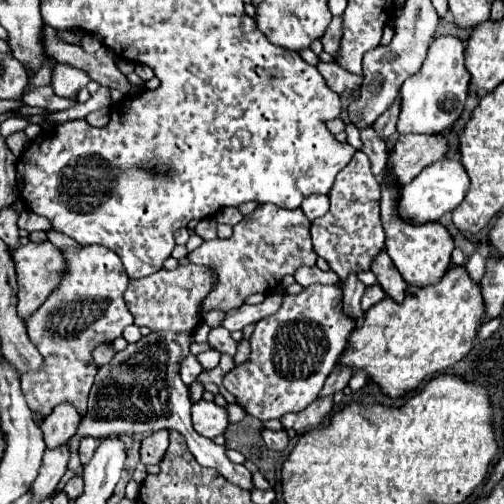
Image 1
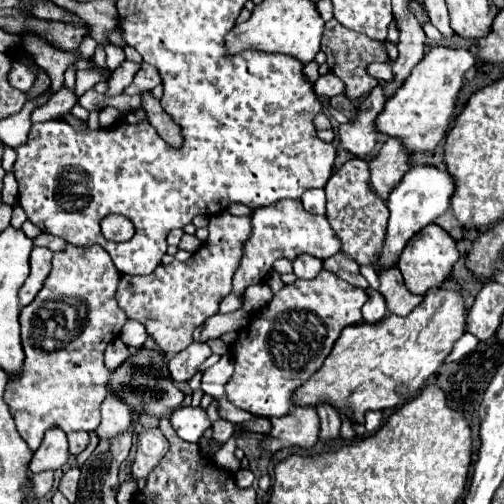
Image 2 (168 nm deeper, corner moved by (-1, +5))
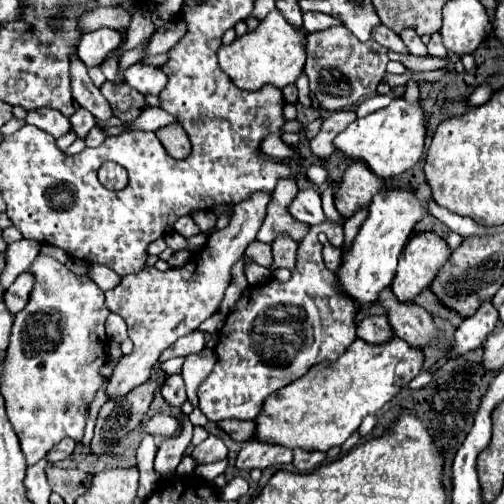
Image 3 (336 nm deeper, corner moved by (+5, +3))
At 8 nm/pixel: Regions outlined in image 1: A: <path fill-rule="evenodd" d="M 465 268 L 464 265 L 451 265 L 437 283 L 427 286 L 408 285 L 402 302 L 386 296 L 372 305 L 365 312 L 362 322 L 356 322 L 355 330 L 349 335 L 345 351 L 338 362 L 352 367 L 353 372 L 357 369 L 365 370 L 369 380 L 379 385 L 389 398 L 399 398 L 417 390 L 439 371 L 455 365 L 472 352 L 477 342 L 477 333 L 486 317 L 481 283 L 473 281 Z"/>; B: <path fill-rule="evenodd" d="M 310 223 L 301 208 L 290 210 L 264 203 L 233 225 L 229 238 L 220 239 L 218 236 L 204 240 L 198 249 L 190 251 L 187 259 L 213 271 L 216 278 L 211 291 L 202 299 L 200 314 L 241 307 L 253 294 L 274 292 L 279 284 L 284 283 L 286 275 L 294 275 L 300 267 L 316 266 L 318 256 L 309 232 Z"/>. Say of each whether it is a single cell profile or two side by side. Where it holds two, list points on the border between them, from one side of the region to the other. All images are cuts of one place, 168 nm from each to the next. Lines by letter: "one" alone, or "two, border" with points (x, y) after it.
A: one
B: one

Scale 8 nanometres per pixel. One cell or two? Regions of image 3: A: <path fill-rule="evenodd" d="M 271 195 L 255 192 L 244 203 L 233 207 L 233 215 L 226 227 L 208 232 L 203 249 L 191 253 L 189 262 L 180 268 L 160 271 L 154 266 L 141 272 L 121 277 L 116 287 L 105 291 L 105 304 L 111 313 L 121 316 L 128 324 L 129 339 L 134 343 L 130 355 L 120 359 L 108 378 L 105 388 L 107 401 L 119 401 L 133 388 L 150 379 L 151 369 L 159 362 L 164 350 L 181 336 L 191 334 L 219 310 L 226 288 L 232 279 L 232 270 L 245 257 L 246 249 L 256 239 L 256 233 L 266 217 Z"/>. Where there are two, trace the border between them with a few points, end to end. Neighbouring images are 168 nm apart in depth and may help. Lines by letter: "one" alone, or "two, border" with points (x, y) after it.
A: one

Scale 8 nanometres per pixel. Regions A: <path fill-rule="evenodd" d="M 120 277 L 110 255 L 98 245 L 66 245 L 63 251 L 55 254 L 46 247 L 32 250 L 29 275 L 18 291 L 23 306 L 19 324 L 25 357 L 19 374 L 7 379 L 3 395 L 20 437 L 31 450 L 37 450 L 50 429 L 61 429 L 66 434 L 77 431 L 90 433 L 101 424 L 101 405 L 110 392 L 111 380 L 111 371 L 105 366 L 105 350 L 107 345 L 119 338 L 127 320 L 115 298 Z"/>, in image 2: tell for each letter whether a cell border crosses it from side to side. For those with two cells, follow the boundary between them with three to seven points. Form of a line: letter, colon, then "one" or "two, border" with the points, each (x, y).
A: two, border (53, 254), (50, 261), (50, 270), (45, 277), (43, 285), (33, 299), (23, 306)

